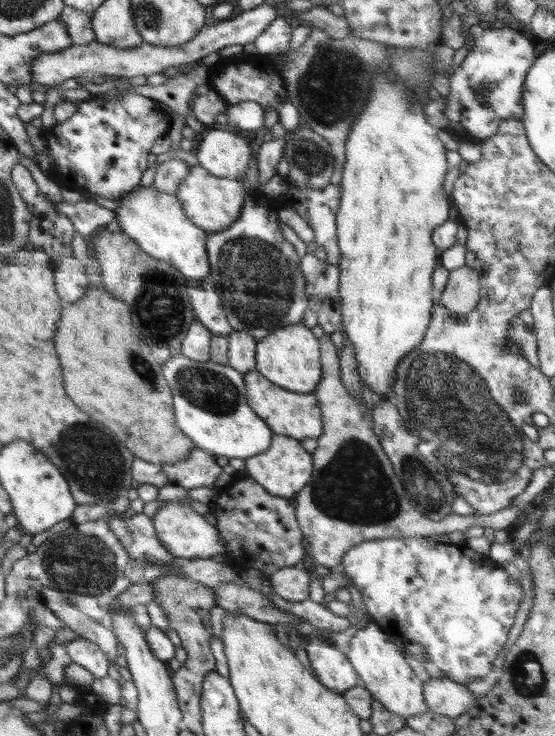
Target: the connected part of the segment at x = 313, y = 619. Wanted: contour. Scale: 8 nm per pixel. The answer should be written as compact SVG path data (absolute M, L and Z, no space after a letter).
M273 591L268 593L265 598L270 600L274 608L290 612L294 617L306 621L307 624L330 633L346 631L353 625L351 617L340 618L340 616L334 616L328 608L324 608L322 604L316 604L316 602L312 602L310 599L302 602L291 602L281 598Z

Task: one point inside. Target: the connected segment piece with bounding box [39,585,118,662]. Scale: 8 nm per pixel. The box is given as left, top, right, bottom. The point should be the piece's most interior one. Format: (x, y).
(101, 634)

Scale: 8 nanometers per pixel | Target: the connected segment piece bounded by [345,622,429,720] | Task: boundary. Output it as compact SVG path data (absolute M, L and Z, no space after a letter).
M371 622L354 635L350 641L350 652L345 656L360 677L361 686L370 692L373 700L378 700L386 710L407 720L409 716L429 711L424 700L423 682L406 663L403 650L390 643L388 638L380 627Z

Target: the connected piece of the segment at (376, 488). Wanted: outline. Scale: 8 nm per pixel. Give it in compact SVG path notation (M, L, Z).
M324 333L319 338L321 350L322 376L318 387L313 391L319 402L323 422L323 433L317 438L318 446L314 453L311 480L293 498L295 505L295 517L302 529L303 538L309 554L312 554L314 562L322 566L336 568L341 564L344 553L353 546L367 540L387 538L412 538L431 535L462 532L473 526L482 526L482 516L449 514L440 522L434 522L421 515L407 499L405 488L400 484L391 462L381 447L376 433L373 431L373 417L364 402L348 395L342 384L339 354L334 343L330 340L331 333Z

